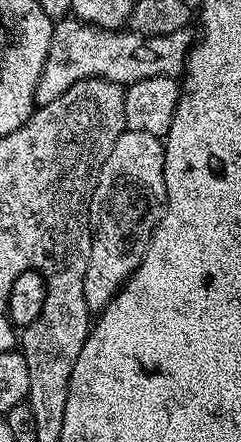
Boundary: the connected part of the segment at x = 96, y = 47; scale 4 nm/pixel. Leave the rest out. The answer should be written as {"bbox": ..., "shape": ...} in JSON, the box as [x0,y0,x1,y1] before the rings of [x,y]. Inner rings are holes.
{"bbox":[36,16,194,104],"shape":[[[75,16],[61,18],[53,25],[50,52],[38,80],[36,101],[43,104],[62,96],[66,88],[87,78],[104,78],[108,82],[131,84],[154,76],[179,79],[188,64],[194,34],[185,28],[162,36],[144,36],[128,28],[105,28],[81,22]]]}

